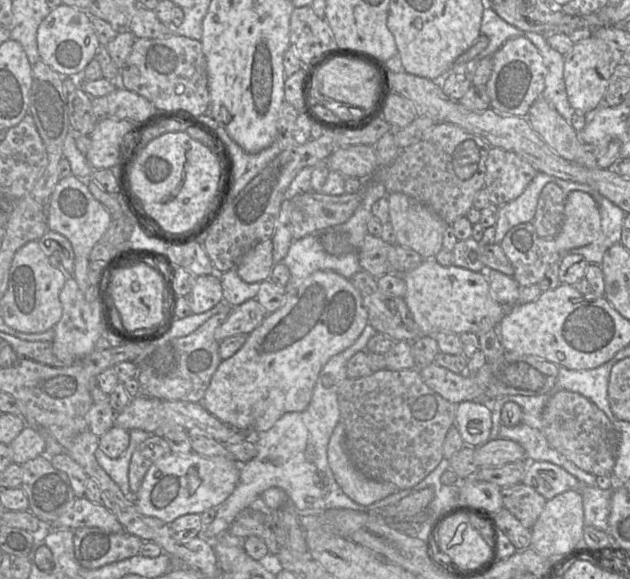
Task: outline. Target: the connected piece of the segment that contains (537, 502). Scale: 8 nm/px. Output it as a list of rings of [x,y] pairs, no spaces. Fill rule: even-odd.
[[[522,483],[501,488],[501,497],[503,507],[528,529],[532,529],[547,502],[542,495]]]

